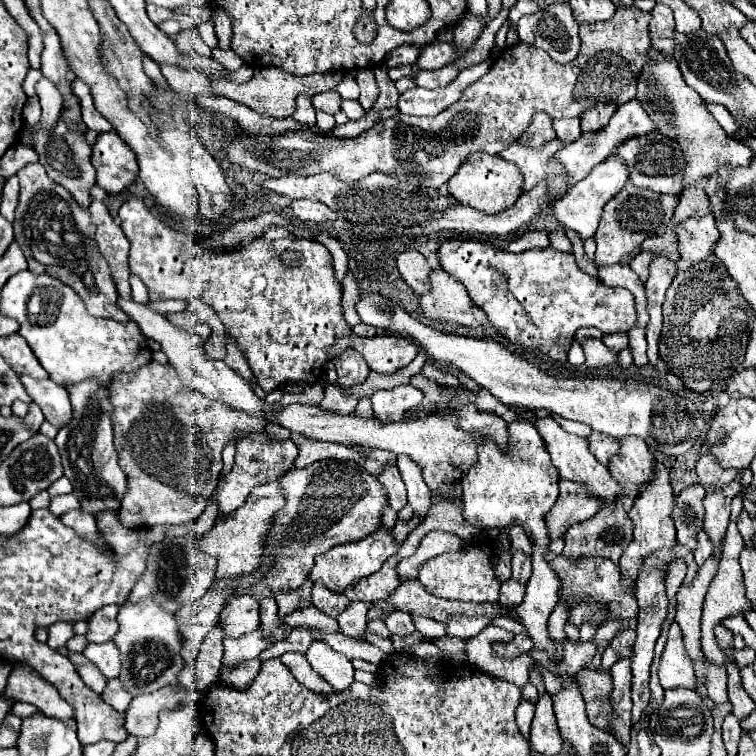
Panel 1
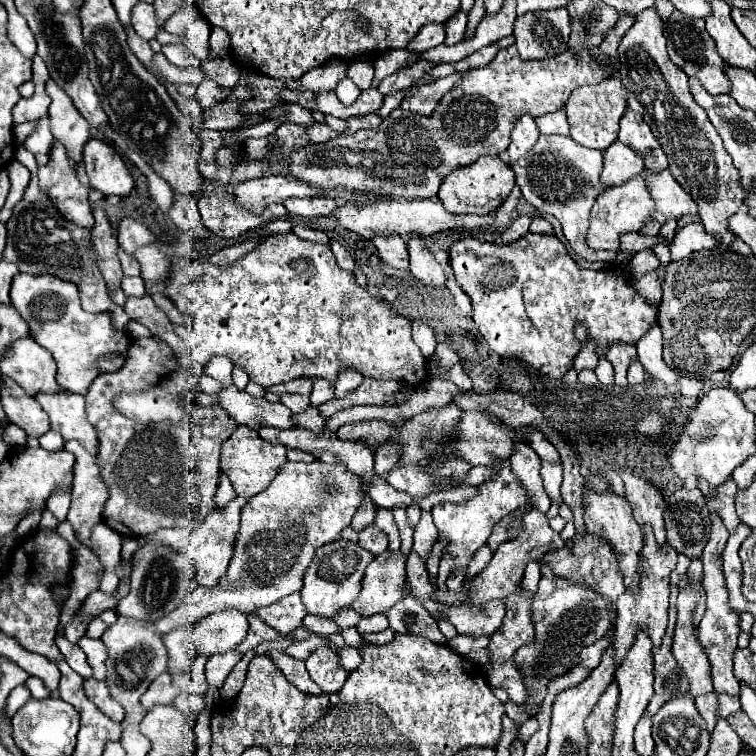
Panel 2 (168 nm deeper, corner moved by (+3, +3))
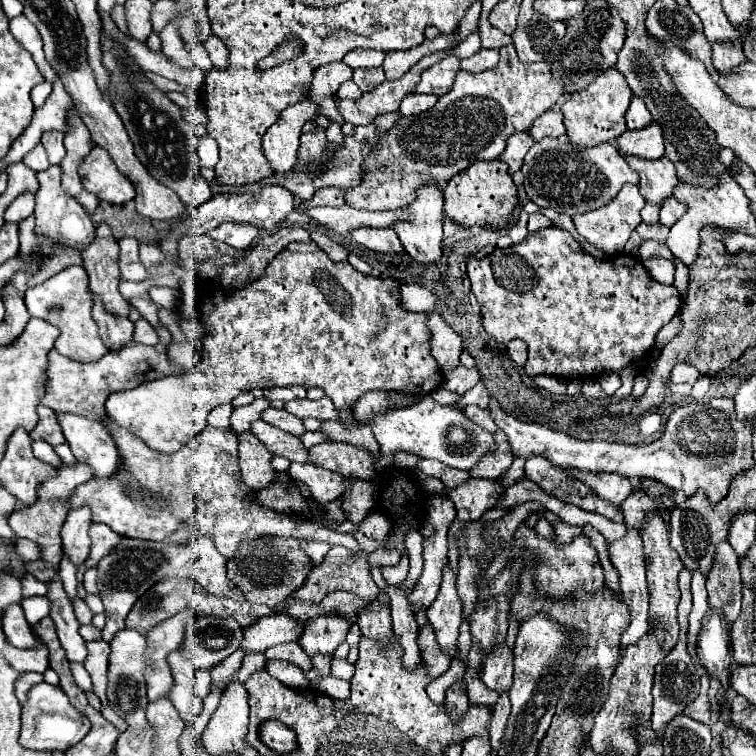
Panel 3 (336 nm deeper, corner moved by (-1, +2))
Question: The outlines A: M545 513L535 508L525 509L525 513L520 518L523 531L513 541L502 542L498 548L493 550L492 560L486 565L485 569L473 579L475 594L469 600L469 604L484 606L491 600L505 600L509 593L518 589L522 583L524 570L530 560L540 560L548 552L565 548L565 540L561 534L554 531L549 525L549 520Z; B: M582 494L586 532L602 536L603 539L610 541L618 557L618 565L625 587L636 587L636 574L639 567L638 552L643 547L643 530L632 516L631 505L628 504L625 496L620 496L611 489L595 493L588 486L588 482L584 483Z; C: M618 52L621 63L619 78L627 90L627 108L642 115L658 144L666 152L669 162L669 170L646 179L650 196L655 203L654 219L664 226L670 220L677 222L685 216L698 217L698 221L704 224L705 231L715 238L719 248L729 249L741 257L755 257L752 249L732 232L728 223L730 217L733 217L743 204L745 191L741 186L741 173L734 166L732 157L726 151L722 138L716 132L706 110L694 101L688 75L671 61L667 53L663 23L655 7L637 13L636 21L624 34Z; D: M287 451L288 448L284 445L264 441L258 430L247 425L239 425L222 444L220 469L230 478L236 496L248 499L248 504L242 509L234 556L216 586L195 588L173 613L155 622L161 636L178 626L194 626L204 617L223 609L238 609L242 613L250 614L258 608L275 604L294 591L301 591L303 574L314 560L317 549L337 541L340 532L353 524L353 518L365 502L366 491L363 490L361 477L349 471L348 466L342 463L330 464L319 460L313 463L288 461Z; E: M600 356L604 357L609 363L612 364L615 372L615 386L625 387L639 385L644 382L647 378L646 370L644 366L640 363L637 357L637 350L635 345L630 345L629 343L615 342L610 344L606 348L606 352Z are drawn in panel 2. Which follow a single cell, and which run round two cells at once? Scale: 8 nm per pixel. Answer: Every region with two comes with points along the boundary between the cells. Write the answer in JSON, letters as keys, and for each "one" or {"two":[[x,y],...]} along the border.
{"A":"one","B":"one","C":{"two":[[669,169],[673,179],[696,205],[698,216]]},"D":{"two":[[287,460],[267,487],[254,494],[248,500]]},"E":{"two":[[636,356],[626,369],[626,379],[629,385]]}}

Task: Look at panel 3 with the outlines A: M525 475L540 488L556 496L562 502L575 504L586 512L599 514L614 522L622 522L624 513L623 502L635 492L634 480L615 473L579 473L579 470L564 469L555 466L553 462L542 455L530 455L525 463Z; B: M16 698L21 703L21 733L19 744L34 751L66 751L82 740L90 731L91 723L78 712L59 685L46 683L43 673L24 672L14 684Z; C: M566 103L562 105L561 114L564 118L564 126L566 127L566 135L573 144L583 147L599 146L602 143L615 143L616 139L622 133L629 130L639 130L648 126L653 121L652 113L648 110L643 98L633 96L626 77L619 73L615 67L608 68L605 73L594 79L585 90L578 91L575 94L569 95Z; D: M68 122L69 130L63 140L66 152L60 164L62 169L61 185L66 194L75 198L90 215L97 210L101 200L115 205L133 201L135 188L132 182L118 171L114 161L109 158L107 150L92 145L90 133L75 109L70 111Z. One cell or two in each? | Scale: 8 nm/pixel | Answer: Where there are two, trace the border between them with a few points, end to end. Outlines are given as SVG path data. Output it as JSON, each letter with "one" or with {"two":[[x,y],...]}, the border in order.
{"A":{"two":[[566,471],[583,481],[602,498],[621,506]]},"B":{"two":[[43,681],[36,683],[26,693],[26,699],[21,703]]},"C":{"two":[[633,96],[624,114],[624,123],[627,128]]},"D":{"two":[[92,145],[78,167],[78,174],[81,185],[99,200]]}}

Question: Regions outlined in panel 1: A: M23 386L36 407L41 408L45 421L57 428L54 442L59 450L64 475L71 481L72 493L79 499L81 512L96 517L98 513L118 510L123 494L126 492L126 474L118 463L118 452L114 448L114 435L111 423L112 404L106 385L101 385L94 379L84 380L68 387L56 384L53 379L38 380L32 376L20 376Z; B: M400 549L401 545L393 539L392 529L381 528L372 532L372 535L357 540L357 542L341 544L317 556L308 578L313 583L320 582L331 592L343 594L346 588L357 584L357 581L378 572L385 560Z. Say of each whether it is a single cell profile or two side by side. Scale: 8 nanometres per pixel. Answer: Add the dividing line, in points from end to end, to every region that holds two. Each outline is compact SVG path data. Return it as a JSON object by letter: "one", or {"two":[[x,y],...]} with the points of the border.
{"A":{"two":[[66,387],[73,413],[71,419],[58,431]]},"B":"one"}

